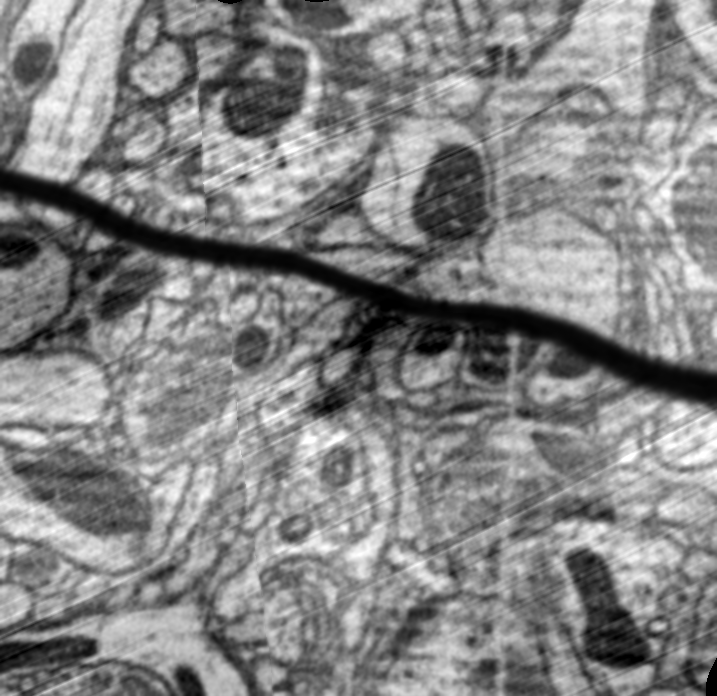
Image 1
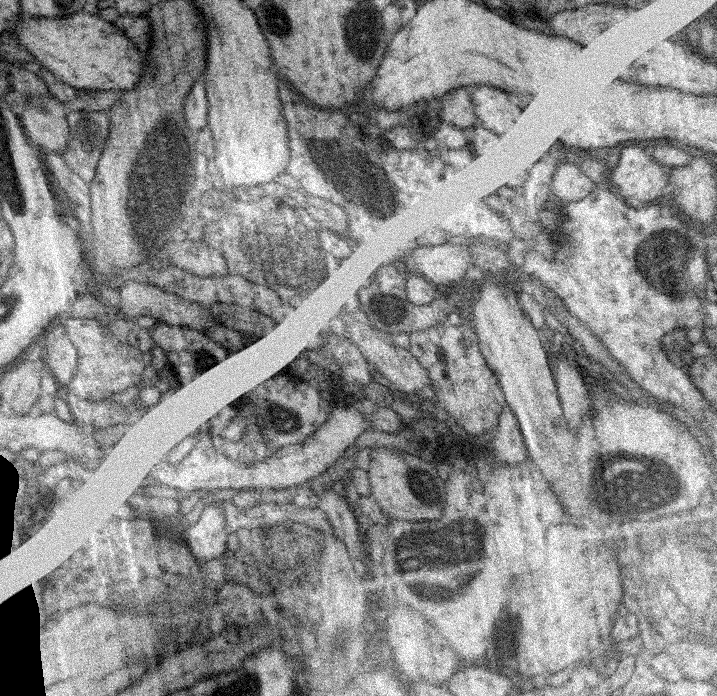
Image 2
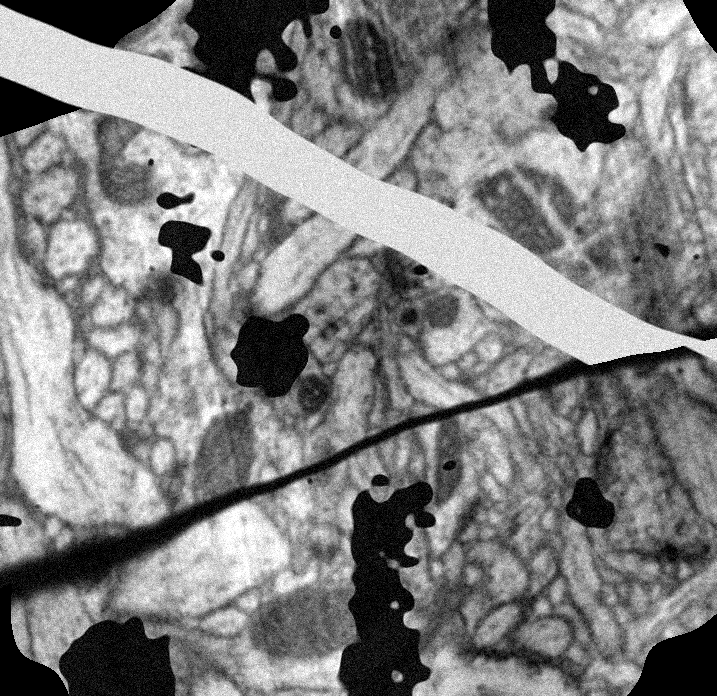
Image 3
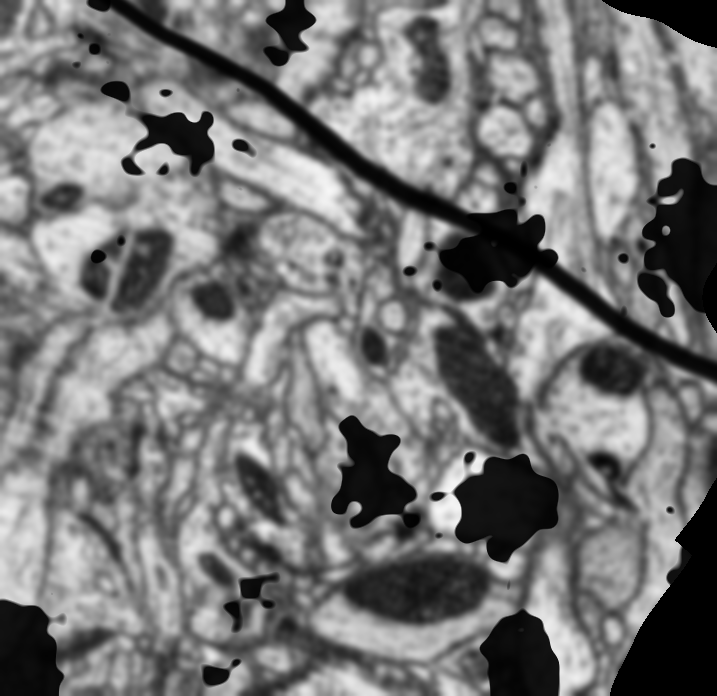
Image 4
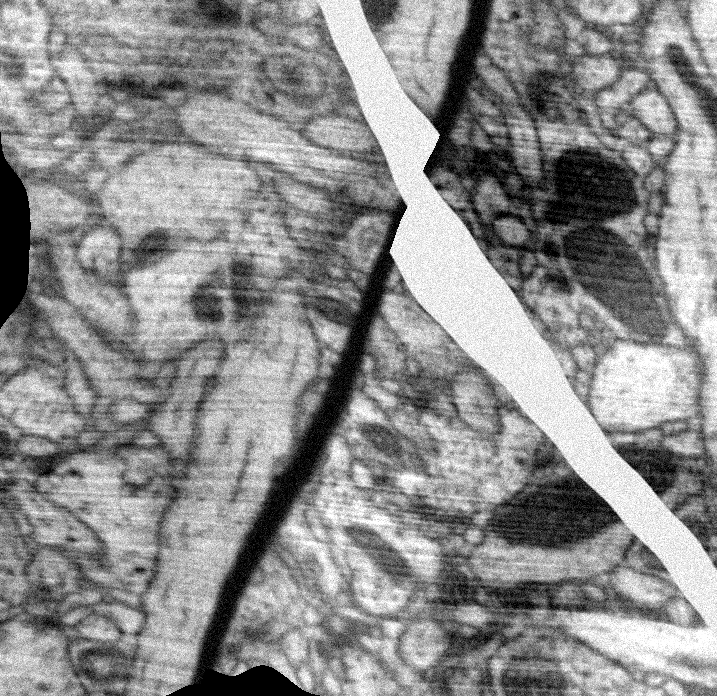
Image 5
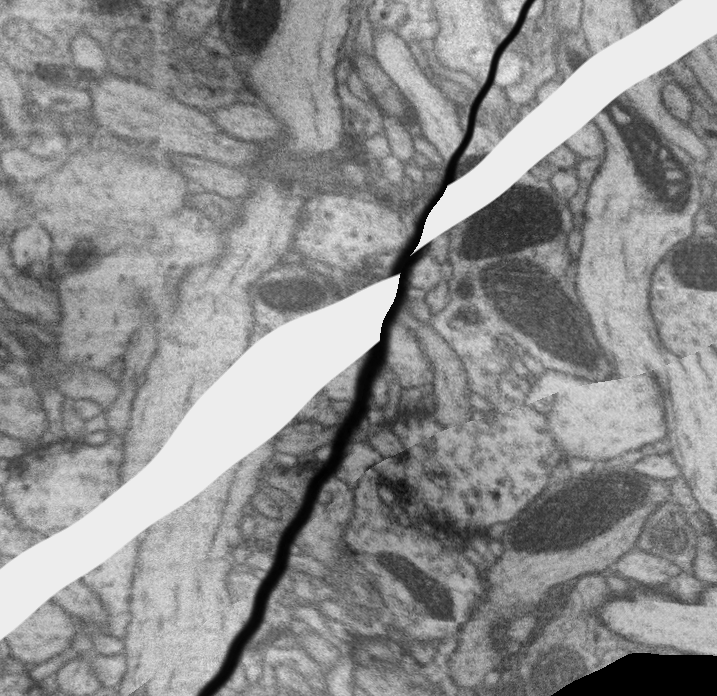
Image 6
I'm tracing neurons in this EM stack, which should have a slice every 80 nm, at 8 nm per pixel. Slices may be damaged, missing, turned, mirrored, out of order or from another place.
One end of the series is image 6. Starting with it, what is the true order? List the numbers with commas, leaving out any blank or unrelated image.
6, 5, 4, 3, 2, 1

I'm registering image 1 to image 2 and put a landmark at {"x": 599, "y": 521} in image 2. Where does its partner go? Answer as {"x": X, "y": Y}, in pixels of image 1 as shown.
{"x": 485, "y": 227}

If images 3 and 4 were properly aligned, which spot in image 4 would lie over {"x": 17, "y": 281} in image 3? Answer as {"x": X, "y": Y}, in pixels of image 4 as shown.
{"x": 558, "y": 146}

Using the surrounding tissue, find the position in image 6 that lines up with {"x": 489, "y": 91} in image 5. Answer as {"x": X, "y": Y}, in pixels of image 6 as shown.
{"x": 417, "y": 109}

